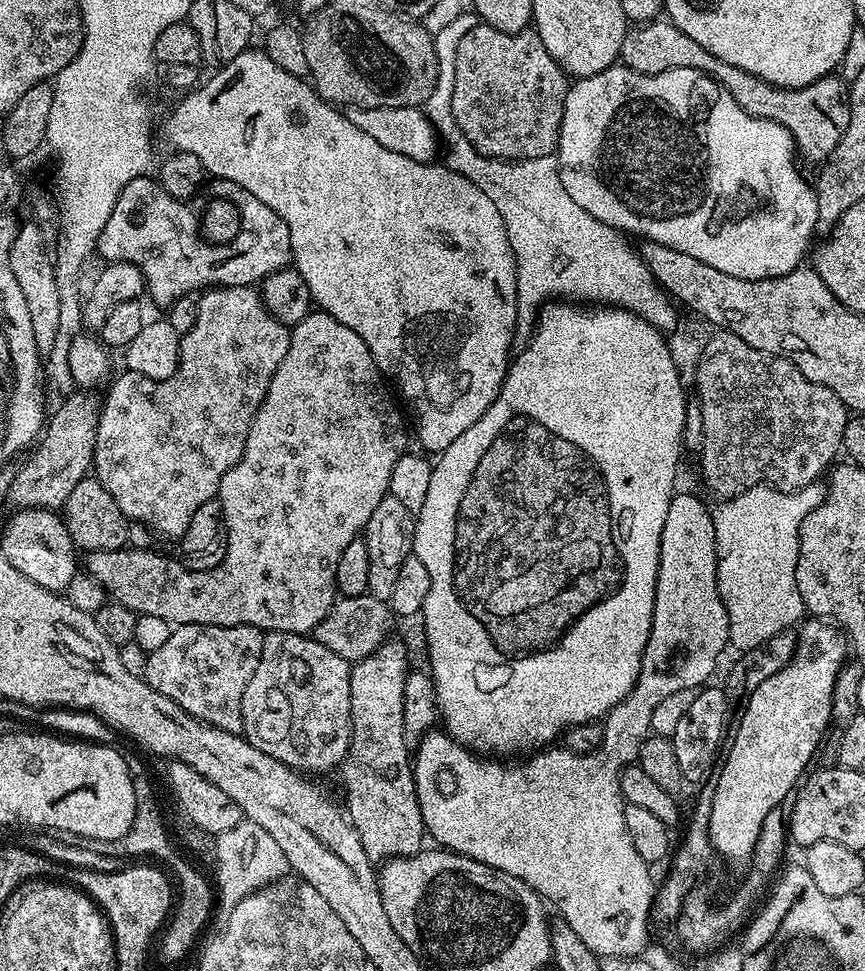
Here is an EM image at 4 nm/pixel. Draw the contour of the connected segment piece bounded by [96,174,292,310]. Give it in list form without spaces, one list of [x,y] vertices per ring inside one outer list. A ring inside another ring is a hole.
[[[143,174],[134,178],[134,182],[126,182],[126,186],[118,194],[114,202],[114,210],[110,210],[110,218],[106,218],[106,226],[102,230],[96,252],[101,256],[101,261],[115,262],[121,260],[127,264],[138,266],[138,270],[144,276],[144,287],[147,299],[152,299],[160,307],[166,310],[178,298],[192,296],[201,290],[210,288],[246,288],[259,285],[270,274],[289,267],[292,264],[292,247],[290,246],[290,230],[266,202],[258,202],[254,194],[242,190],[229,180],[213,179],[211,195],[216,198],[232,200],[240,215],[240,232],[230,243],[223,245],[209,244],[200,235],[200,221],[198,212],[191,207],[191,203],[174,198],[166,194],[166,190],[160,185],[159,179]]]

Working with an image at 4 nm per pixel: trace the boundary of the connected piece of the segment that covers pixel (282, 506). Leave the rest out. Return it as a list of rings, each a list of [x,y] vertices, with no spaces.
[[[319,310],[309,312],[302,322],[291,325],[290,346],[286,350],[286,358],[278,362],[278,370],[274,370],[274,378],[270,378],[270,386],[266,390],[266,398],[262,398],[262,406],[258,406],[258,414],[254,414],[254,422],[250,422],[250,434],[246,438],[246,446],[242,450],[242,458],[220,479],[218,499],[224,511],[224,532],[226,543],[224,545],[224,557],[216,568],[205,572],[195,572],[185,568],[179,559],[167,560],[162,553],[152,548],[134,548],[125,546],[109,552],[87,553],[87,575],[94,577],[104,587],[105,593],[115,603],[132,609],[137,614],[155,614],[158,618],[166,618],[174,626],[181,624],[205,624],[206,626],[254,626],[270,632],[298,632],[301,634],[315,633],[318,622],[326,618],[326,614],[336,603],[338,593],[336,591],[336,571],[338,570],[338,558],[342,558],[342,550],[350,546],[350,542],[357,539],[363,533],[370,516],[388,495],[390,486],[390,473],[394,471],[394,462],[406,455],[404,448],[410,440],[410,432],[404,429],[404,416],[400,413],[401,405],[392,401],[390,393],[384,389],[385,377],[380,367],[374,362],[374,354],[350,330],[350,326],[342,326],[338,318]]]

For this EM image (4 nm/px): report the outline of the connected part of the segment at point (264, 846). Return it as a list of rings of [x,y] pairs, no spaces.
[[[241,819],[238,826],[219,833],[216,836],[216,880],[214,888],[218,893],[218,908],[221,913],[227,914],[250,894],[254,894],[265,884],[279,880],[289,875],[290,869],[286,862],[286,854],[282,854],[278,842],[262,830],[262,826],[251,824],[249,820]]]

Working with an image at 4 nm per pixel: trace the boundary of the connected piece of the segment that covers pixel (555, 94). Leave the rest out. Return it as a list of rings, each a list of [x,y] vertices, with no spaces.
[[[477,22],[474,30],[470,30],[464,37],[462,42],[458,42],[458,50],[456,51],[456,61],[454,62],[454,98],[452,99],[452,113],[456,119],[456,128],[459,135],[474,145],[478,151],[487,156],[493,156],[499,160],[533,160],[534,158],[546,158],[553,155],[560,146],[560,127],[562,126],[562,110],[566,102],[566,94],[570,87],[569,77],[558,66],[558,62],[554,62],[554,58],[550,58],[550,50],[546,50],[546,46],[542,46],[542,38],[535,30],[525,30],[522,32],[503,32],[502,30],[494,30],[490,25],[483,22]]]

